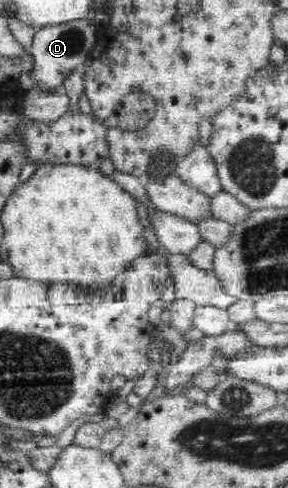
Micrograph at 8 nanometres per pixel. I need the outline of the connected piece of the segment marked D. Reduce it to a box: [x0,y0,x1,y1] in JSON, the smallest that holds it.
[30,19,97,94]

